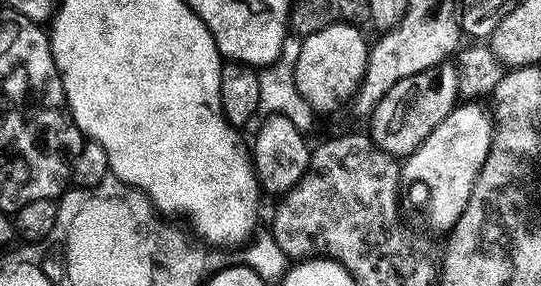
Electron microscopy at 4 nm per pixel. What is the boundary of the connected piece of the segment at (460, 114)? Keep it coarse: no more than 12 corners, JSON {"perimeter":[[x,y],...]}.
{"perimeter":[[462,102],[400,168],[430,188],[426,216],[456,226],[490,149],[492,120]]}

